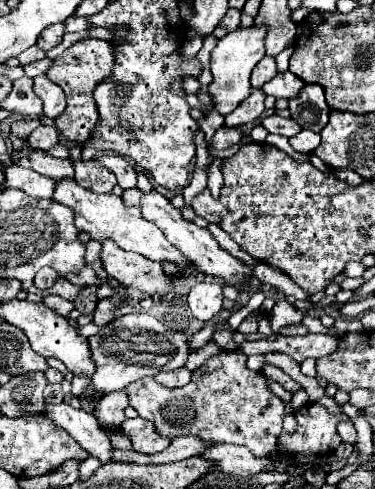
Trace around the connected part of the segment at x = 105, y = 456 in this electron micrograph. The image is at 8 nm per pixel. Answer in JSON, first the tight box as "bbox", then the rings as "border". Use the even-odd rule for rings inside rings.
{"bbox":[45,404,111,464],"border":[[[45,404],[45,418],[49,418],[55,426],[67,430],[73,440],[79,442],[83,450],[87,450],[91,456],[99,458],[103,464],[111,460],[111,442],[105,430],[99,426],[93,414],[85,410],[75,410],[69,404]]]}

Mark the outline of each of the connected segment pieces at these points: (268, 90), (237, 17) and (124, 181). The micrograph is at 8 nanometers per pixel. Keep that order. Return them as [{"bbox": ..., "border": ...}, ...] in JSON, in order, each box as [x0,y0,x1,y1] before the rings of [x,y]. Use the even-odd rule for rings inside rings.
[{"bbox":[263,72,303,98],"border":[[[279,72],[275,78],[271,78],[269,82],[263,84],[263,92],[275,98],[295,98],[299,94],[299,90],[303,88],[303,80],[293,76],[291,72]]]},{"bbox":[215,8,241,38],"border":[[[229,8],[227,14],[223,16],[223,20],[219,22],[219,26],[215,28],[215,36],[217,36],[217,38],[223,38],[225,34],[237,30],[237,28],[239,28],[239,22],[241,22],[241,12]]]},{"bbox":[95,154,137,190],"border":[[[103,154],[103,156],[95,158],[95,162],[101,162],[101,166],[109,168],[117,176],[119,186],[123,190],[137,186],[137,172],[133,168],[133,162],[129,162],[125,156],[119,156],[119,154]]]}]

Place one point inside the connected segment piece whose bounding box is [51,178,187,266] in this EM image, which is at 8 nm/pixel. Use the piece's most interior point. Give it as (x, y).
(104, 217)

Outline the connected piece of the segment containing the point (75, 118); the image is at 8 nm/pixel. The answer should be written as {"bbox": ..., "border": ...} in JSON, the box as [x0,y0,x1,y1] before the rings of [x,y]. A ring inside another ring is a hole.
{"bbox":[47,38,115,142],"border":[[[87,38],[79,40],[71,48],[67,48],[61,56],[55,58],[53,66],[49,68],[47,76],[59,84],[67,96],[67,108],[65,112],[57,118],[57,130],[71,142],[85,142],[89,140],[89,134],[93,132],[93,126],[99,122],[99,112],[97,104],[93,98],[93,90],[113,72],[115,66],[115,54],[113,54],[113,44],[107,40],[97,40],[97,38]]]}

